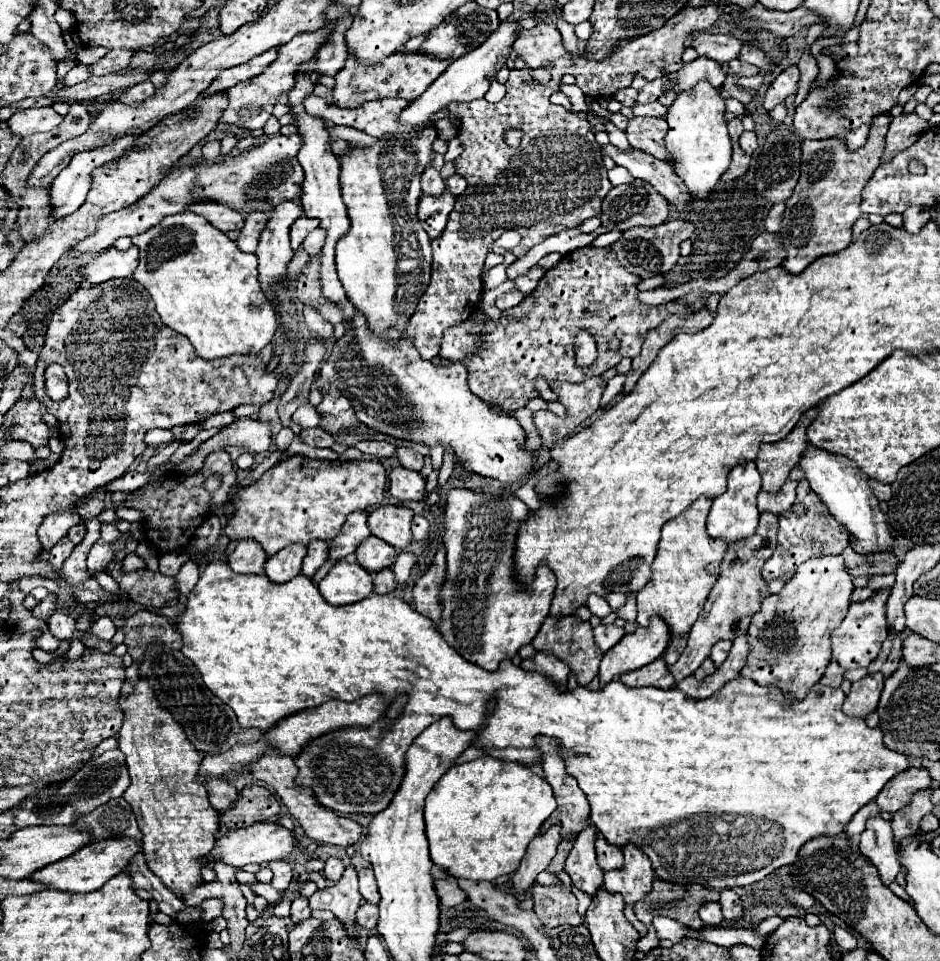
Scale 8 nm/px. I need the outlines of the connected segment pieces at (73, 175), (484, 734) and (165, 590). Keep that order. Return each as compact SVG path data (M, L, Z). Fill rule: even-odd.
M125 135L125 137L121 137L121 139L117 139L117 141L109 143L109 145L103 145L103 147L97 147L97 149L93 149L93 151L85 151L85 153L73 155L73 159L69 161L69 165L55 177L55 181L53 181L53 185L51 185L51 209L53 209L51 221L65 219L65 217L71 215L73 211L77 211L77 207L81 207L81 203L85 203L87 193L89 193L89 189L91 189L91 185L93 185L93 171L95 171L97 167L103 167L103 165L107 165L107 163L113 163L113 161L121 159L123 153L135 149L139 137L141 137L141 135Z
M211 561L211 563L205 565L205 569L201 573L201 579L195 585L193 593L189 593L187 605L175 621L175 629L183 637L181 651L185 653L185 657L189 657L195 663L195 667L199 669L205 685L223 703L227 703L235 711L241 727L257 727L261 731L267 731L269 727L273 727L283 717L293 715L293 713L301 711L301 709L307 709L307 707L321 705L327 699L335 699L335 697L341 699L341 701L353 701L353 699L363 697L365 693L381 693L391 703L399 693L409 695L409 703L405 705L403 715L399 717L397 723L393 723L393 733L387 733L387 735L379 737L379 731L383 731L383 727L387 725L387 719L379 719L379 723L375 723L367 729L339 729L337 733L329 733L325 737L319 737L317 741L311 741L307 745L307 751L303 751L295 759L295 763L301 771L301 783L309 783L309 787L313 787L319 803L323 803L325 807L331 807L333 811L339 811L339 813L345 813L345 815L353 815L353 813L375 815L381 809L385 809L389 805L389 801L393 799L393 795L395 795L395 791L397 791L397 787L403 779L405 751L409 749L413 739L425 727L429 727L433 721L437 721L445 715L451 715L455 727L459 727L459 729L477 729L479 735L475 739L475 745L485 749L487 755L493 755L493 757L503 759L503 761L517 761L517 763L525 763L525 765L539 761L539 751L535 747L535 735L551 735L551 737L557 737L561 741L563 755L567 759L567 771L579 781L581 791L589 797L591 815L595 815L595 827L601 831L601 835L609 843L615 843L615 845L625 845L625 843L639 845L645 851L645 855L649 855L649 859L653 863L653 869L655 869L659 879L673 881L673 883L683 883L683 885L699 883L703 887L711 887L711 889L721 891L721 889L733 889L733 887L747 887L747 885L753 885L753 883L761 881L771 871L793 863L797 859L799 849L807 841L811 841L815 837L823 837L823 835L839 835L845 829L845 825L851 821L851 817L863 805L867 805L869 801L873 801L879 795L879 791L885 787L885 783L891 777L895 777L897 773L907 771L911 767L909 755L903 755L903 753L897 753L897 751L891 751L891 749L885 747L883 731L879 731L879 727L869 727L865 723L865 719L847 717L841 711L841 689L833 689L833 687L825 687L821 683L815 683L805 699L787 701L785 693L779 687L759 685L753 679L747 679L747 677L739 675L737 679L725 683L719 691L715 691L711 697L707 697L703 701L689 699L679 689L667 689L667 691L655 689L655 687L629 689L621 681L611 681L601 691L589 691L587 687L577 687L575 691L559 691L545 675L529 673L529 671L523 671L521 667L513 667L513 663L509 659L505 659L499 665L499 669L493 671L493 673L465 661L457 651L453 651L445 643L441 633L435 629L435 625L427 617L417 613L409 603L397 599L395 595L371 593L367 599L357 601L353 605L333 607L323 599L323 595L315 587L313 579L303 575L303 573L293 577L291 581L287 581L283 585L277 585L277 583L269 581L267 575L263 575L263 577L259 577L259 575L237 575L235 571L229 569L227 561ZM491 697L497 699L497 705L495 705L493 715L485 721L485 703Z
M121 563L109 565L109 575L119 583L127 585L127 593L135 603L145 607L163 607L167 601L175 599L179 593L175 589L175 579L165 577L161 573L151 573L149 569L141 569L135 573L123 573Z

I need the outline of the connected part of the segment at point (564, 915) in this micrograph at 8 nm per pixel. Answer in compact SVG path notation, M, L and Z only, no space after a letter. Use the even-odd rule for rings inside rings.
M533 887L535 913L545 927L557 925L581 925L583 917L577 913L577 899L571 893L571 887Z

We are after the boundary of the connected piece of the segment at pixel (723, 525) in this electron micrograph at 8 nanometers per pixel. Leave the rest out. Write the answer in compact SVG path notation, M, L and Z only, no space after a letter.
M741 461L729 473L729 485L723 495L713 501L711 513L707 517L707 533L711 539L721 539L727 545L747 539L757 531L759 511L757 511L757 493L761 491L761 475L753 461Z

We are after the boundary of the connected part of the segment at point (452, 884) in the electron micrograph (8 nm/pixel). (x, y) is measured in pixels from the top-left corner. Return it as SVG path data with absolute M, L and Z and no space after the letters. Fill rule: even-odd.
M455 877L437 879L437 881L435 881L435 889L437 889L439 901L441 901L445 907L455 907L455 905L467 901L465 891L459 887L459 883L457 883Z

